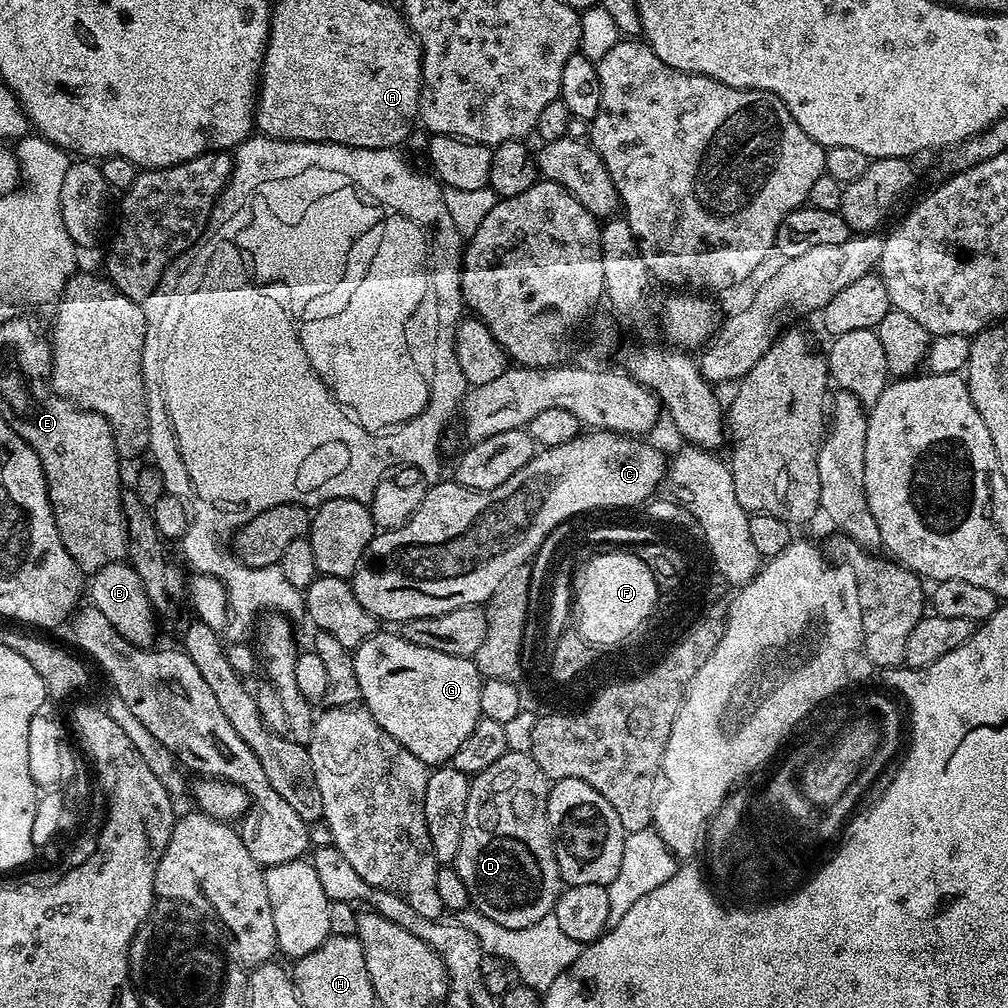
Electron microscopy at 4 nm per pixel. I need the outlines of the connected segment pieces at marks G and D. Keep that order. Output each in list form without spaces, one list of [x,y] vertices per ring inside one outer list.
[[[377,631],[376,635],[366,638],[362,646],[354,649],[352,658],[354,672],[358,674],[358,686],[363,707],[382,726],[390,738],[394,738],[414,758],[429,766],[444,766],[452,755],[470,738],[480,715],[480,685],[482,677],[476,669],[475,659],[454,654],[442,654],[426,646],[414,646],[414,642],[404,639],[403,635]]]
[[[509,751],[494,766],[475,773],[468,785],[466,822],[462,826],[462,846],[458,846],[455,870],[466,882],[470,904],[490,922],[510,930],[522,930],[553,915],[556,900],[562,891],[556,846],[548,821],[548,775],[534,762],[528,752]]]

